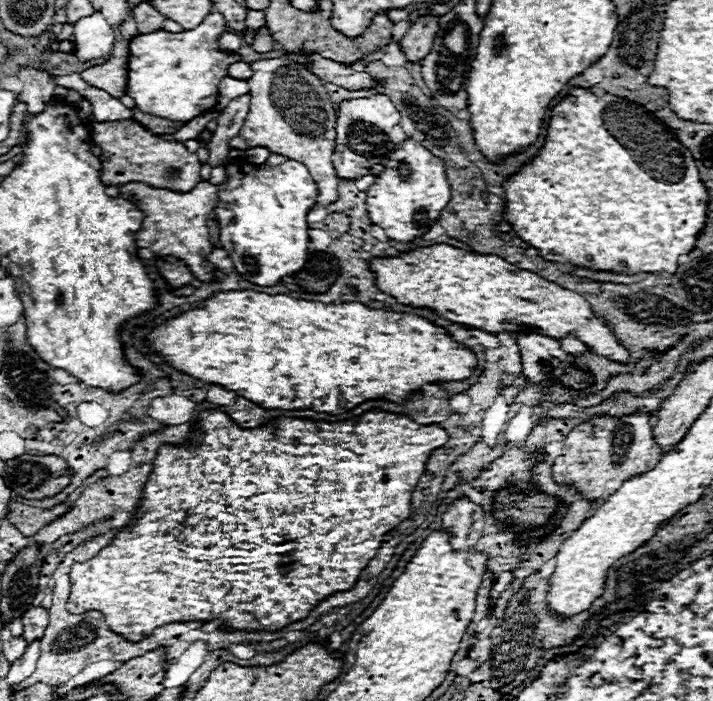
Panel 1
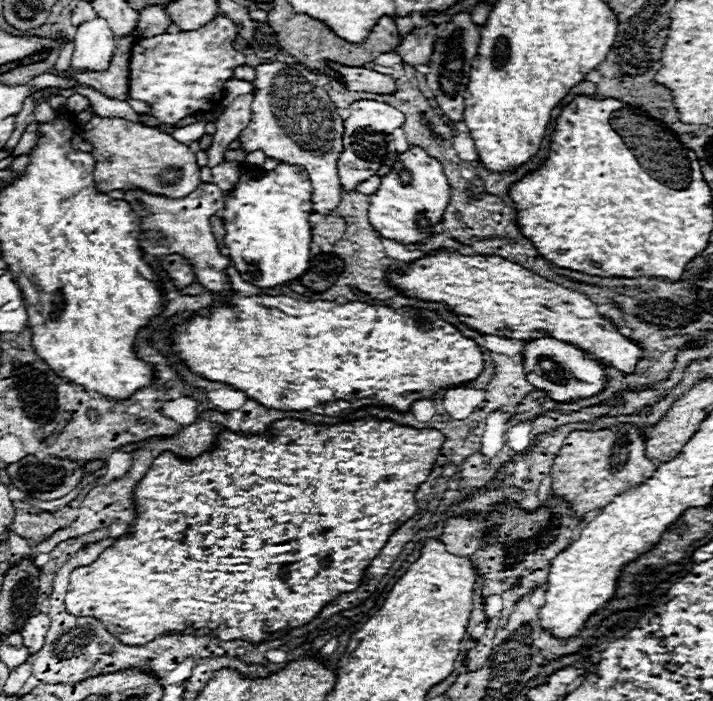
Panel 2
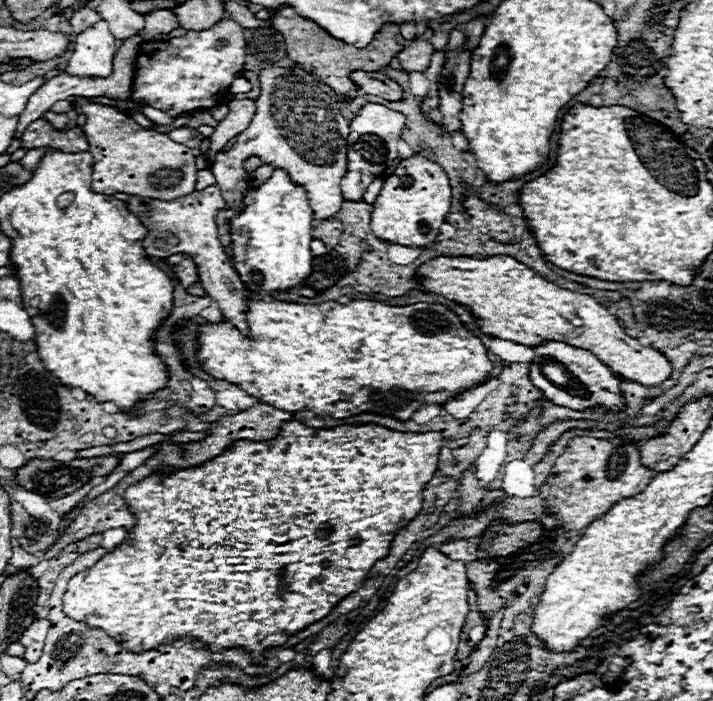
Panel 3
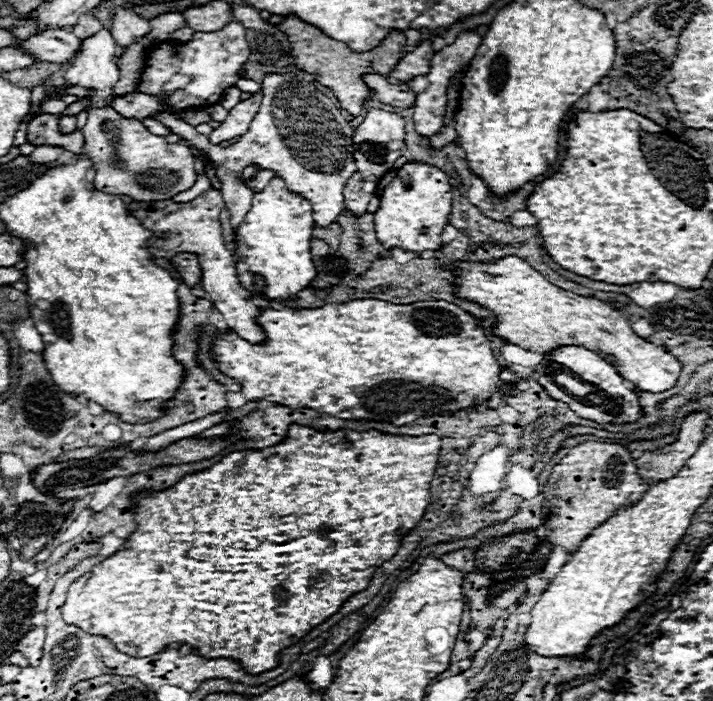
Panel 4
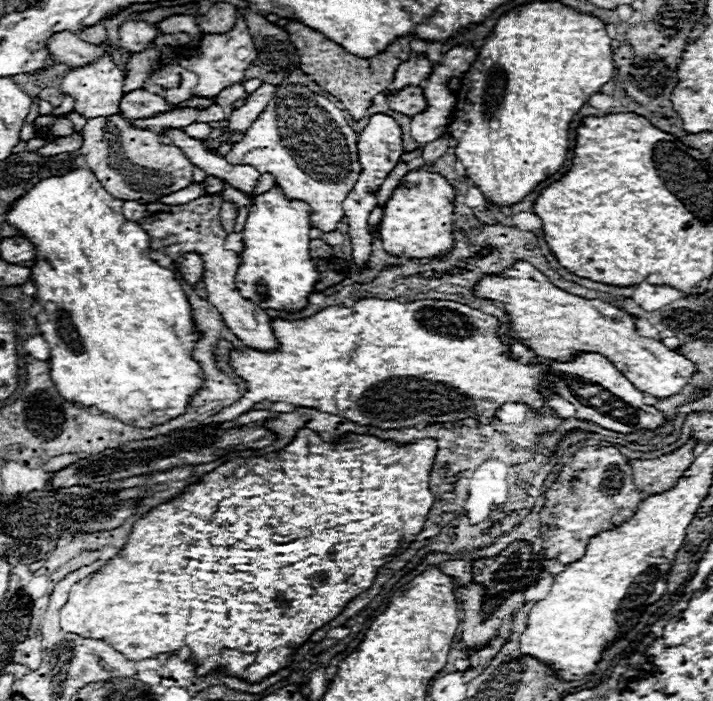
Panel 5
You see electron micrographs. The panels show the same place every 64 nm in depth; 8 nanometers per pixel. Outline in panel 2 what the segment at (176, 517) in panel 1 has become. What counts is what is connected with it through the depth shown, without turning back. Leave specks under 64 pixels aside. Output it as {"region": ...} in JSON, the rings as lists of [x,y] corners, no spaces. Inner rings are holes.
{"region":[[[368,416],[360,424],[308,424],[300,420],[280,420],[274,424],[274,432],[266,434],[236,434],[230,430],[222,430],[216,436],[214,446],[200,454],[194,460],[178,458],[174,452],[164,450],[148,470],[148,476],[140,480],[140,484],[134,490],[134,504],[136,504],[136,520],[132,522],[130,530],[118,538],[110,548],[106,548],[92,564],[78,566],[70,574],[68,594],[66,594],[66,610],[72,616],[96,616],[102,620],[104,628],[116,636],[120,642],[130,646],[148,644],[160,634],[184,630],[186,626],[194,628],[208,628],[212,634],[220,640],[250,640],[250,642],[262,642],[266,638],[278,638],[288,634],[290,628],[308,624],[328,602],[332,602],[336,596],[344,592],[352,592],[360,586],[360,580],[364,576],[364,570],[370,566],[372,558],[378,556],[378,552],[388,542],[388,536],[396,532],[398,526],[402,526],[408,518],[416,514],[416,500],[414,492],[416,488],[426,480],[430,474],[436,456],[446,440],[446,436],[436,428],[412,428],[412,426],[400,426],[392,420],[378,420]]]}

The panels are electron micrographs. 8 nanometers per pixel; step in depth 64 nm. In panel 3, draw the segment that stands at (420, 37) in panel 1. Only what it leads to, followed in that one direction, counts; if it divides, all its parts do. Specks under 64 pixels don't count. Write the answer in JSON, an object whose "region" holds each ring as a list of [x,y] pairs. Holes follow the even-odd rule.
{"region":[[[428,28],[424,34],[410,40],[410,44],[398,56],[402,70],[422,72],[422,70],[426,70],[430,66],[430,58],[434,54],[434,48],[432,48],[432,42],[430,42],[432,36],[434,36],[434,30]]]}

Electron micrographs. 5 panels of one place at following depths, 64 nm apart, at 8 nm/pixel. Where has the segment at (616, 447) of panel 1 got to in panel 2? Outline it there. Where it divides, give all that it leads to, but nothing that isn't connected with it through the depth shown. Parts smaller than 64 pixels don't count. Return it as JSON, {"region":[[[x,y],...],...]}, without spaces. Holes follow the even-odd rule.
{"region":[[[620,424],[602,430],[574,430],[564,440],[560,454],[554,460],[550,478],[552,490],[564,496],[578,518],[584,518],[596,508],[604,508],[614,496],[630,486],[642,484],[656,470],[656,462],[646,458],[644,432],[634,424]]]}

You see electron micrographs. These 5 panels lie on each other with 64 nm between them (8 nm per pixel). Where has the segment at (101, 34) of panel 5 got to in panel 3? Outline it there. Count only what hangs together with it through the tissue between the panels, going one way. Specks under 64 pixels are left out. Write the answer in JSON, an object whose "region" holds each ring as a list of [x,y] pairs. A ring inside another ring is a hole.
{"region":[[[84,6],[84,8],[80,8],[80,10],[74,12],[70,24],[72,24],[72,30],[78,34],[78,32],[86,30],[88,26],[92,26],[92,24],[96,24],[96,22],[100,22],[100,20],[102,20],[102,18],[98,16],[98,12],[94,12],[94,10],[90,10],[88,6]]]}

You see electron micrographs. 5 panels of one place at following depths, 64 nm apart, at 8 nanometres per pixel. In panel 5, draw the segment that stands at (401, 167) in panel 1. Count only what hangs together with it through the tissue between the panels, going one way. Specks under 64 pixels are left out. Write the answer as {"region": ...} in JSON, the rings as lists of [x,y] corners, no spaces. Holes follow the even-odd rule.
{"region":[[[424,168],[410,170],[384,206],[380,220],[380,240],[392,256],[438,258],[454,246],[452,240],[452,200],[454,192],[448,180]]]}

